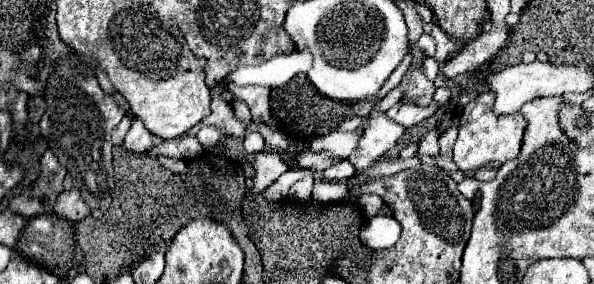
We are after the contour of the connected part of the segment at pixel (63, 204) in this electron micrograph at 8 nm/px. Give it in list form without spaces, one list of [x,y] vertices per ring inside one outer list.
[[[72,188],[72,190],[64,190],[58,196],[54,212],[58,216],[70,220],[70,222],[78,222],[78,220],[82,220],[82,218],[86,218],[90,214],[90,206],[82,200],[78,188]]]

